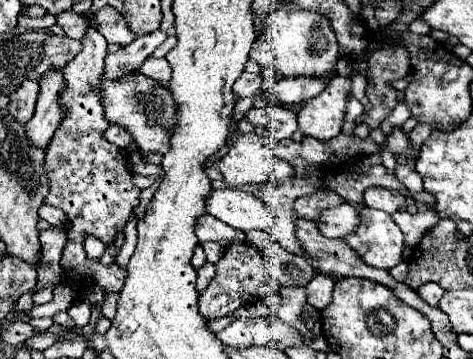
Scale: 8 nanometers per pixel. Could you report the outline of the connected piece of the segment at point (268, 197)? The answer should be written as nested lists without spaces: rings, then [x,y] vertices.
[[[341,133],[337,135],[335,139],[327,139],[327,141],[319,141],[315,137],[309,137],[305,135],[301,141],[293,141],[293,139],[285,139],[285,141],[279,141],[277,143],[277,157],[281,161],[287,161],[291,167],[293,167],[293,175],[281,183],[273,183],[273,185],[259,185],[257,189],[253,189],[253,195],[259,197],[261,201],[265,201],[265,205],[271,209],[273,213],[273,229],[271,229],[271,237],[283,247],[287,249],[289,253],[297,253],[301,255],[301,245],[295,237],[295,229],[297,229],[297,213],[293,209],[293,203],[295,199],[299,197],[307,197],[311,193],[315,193],[317,189],[321,189],[325,185],[325,177],[331,175],[331,173],[337,173],[337,171],[343,171],[343,169],[331,169],[335,165],[343,165],[345,161],[355,161],[355,159],[361,159],[365,155],[371,155],[371,153],[379,153],[381,147],[371,139],[359,139],[357,135],[347,135],[347,133]]]

